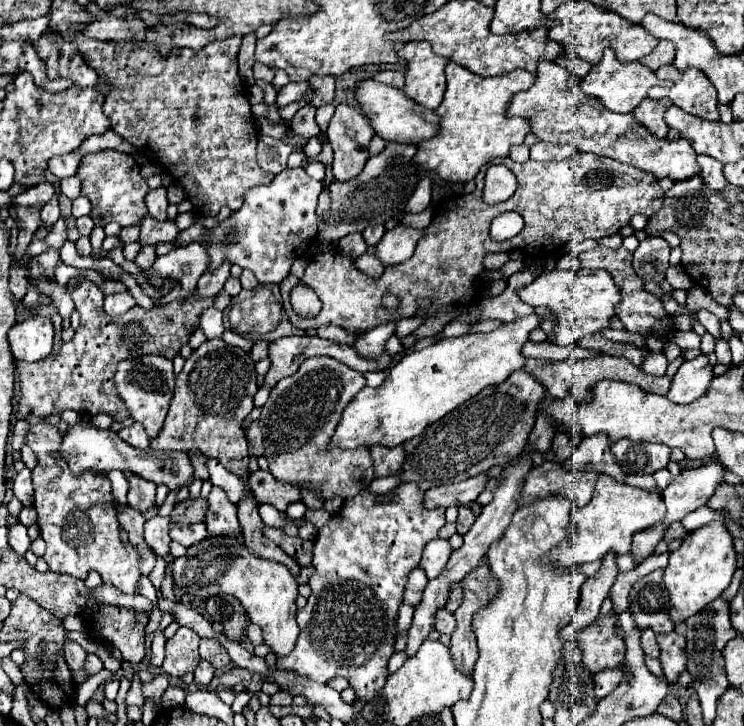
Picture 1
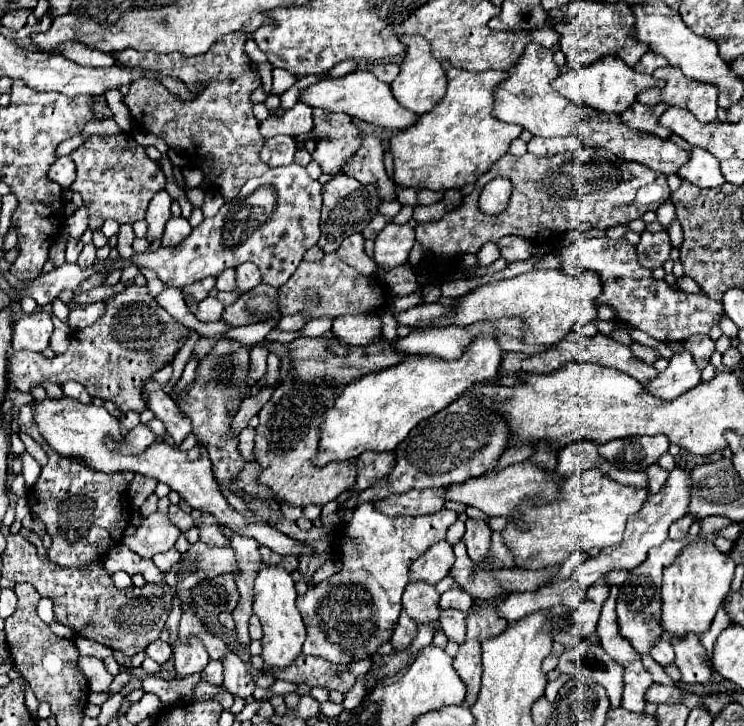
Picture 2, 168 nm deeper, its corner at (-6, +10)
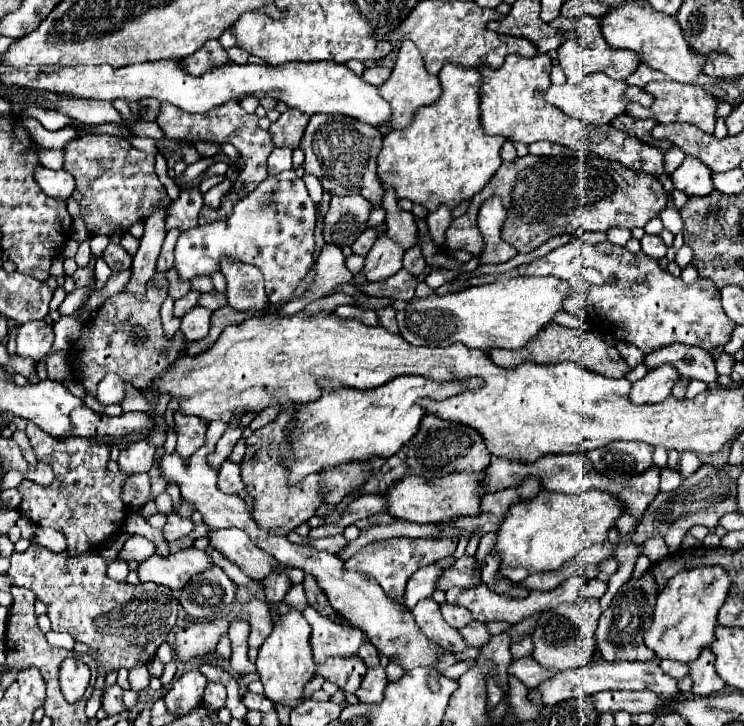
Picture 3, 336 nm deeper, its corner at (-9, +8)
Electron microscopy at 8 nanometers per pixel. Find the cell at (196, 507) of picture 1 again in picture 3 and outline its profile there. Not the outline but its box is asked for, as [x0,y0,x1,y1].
[163,511,195,541]

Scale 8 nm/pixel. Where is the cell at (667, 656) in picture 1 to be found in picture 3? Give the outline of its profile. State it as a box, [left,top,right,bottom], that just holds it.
[689,647,725,695]

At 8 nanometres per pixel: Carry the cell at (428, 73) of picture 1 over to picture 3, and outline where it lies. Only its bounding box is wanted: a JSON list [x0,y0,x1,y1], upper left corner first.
[379,41,441,129]

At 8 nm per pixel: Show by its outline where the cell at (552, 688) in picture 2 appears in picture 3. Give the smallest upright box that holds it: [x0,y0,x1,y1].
[539,659,679,705]

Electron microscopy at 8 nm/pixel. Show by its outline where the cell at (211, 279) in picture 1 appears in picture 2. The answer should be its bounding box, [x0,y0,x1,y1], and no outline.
[182,277,216,303]

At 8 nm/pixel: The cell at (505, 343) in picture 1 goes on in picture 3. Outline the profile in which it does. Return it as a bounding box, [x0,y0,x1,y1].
[285,375,483,485]

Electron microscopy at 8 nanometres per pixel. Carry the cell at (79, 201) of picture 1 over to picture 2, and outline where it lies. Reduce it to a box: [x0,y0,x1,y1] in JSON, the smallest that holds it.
[66,207,88,239]

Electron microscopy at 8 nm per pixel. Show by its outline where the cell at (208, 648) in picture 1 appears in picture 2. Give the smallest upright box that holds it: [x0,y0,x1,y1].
[224,653,256,699]

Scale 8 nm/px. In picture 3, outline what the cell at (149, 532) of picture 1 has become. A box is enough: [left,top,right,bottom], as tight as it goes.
[119,535,155,561]

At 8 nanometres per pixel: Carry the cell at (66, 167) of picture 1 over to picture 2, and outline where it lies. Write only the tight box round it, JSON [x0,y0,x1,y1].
[48,157,76,189]

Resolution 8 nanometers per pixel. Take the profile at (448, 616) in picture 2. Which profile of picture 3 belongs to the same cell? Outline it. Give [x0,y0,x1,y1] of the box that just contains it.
[459,621,489,647]

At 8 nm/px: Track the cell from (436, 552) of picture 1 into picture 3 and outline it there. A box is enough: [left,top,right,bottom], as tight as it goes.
[405,563,443,609]

